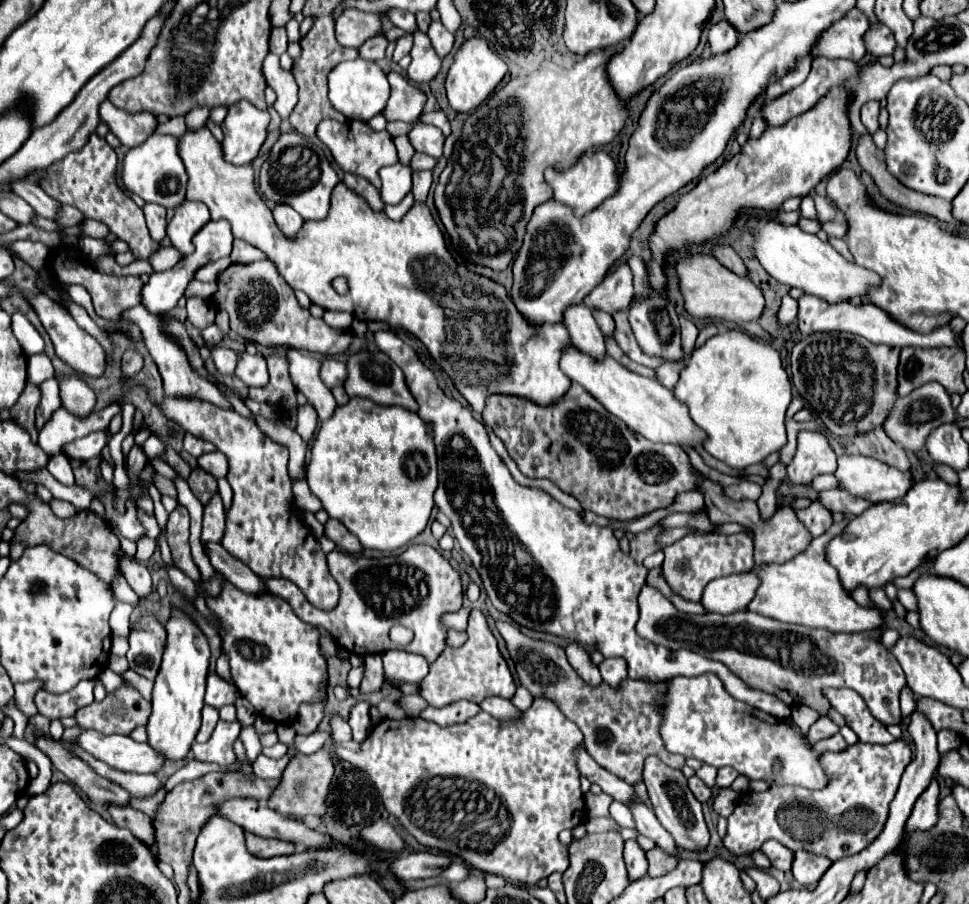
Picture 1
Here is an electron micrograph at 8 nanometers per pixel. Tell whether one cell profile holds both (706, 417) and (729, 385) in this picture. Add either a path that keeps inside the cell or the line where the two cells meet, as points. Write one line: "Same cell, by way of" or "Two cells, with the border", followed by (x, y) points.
Same cell, by way of (720, 399)

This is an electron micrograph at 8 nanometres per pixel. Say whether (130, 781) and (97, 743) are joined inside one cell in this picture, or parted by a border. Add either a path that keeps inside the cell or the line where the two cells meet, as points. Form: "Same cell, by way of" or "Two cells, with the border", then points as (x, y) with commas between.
Two cells, with the border (75, 742), (81, 750), (86, 751), (94, 759), (98, 759), (98, 761), (105, 763), (108, 767), (112, 767), (112, 769), (141, 774), (158, 774)

